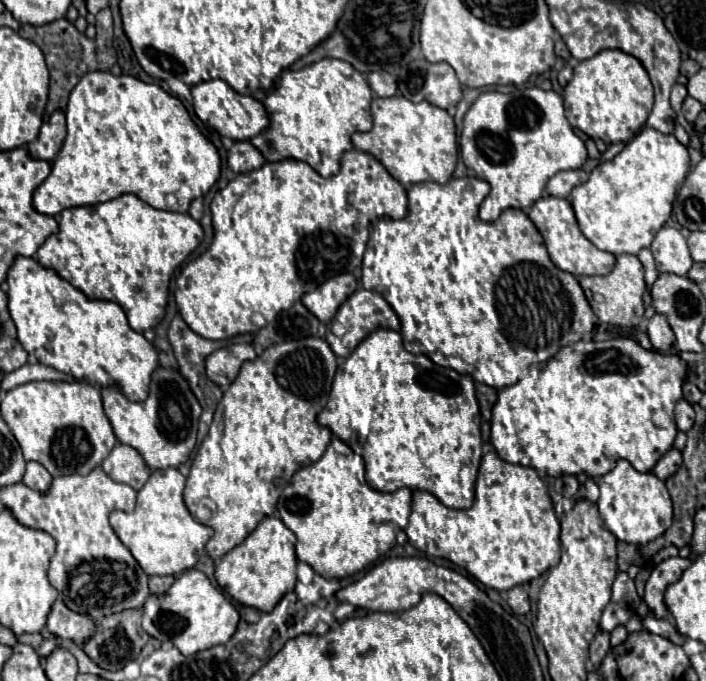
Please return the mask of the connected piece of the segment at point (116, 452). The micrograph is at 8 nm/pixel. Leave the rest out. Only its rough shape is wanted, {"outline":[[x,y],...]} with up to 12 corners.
{"outline":[[118,443],[102,469],[140,491],[150,477],[142,455]]}

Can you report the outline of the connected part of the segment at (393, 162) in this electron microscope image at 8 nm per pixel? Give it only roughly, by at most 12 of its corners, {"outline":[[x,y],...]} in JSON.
{"outline":[[374,97],[354,133],[404,187],[448,183],[454,119],[428,101]]}

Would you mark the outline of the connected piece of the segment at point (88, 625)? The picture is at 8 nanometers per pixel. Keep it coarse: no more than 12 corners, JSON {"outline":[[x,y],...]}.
{"outline":[[52,605],[46,629],[60,639],[92,639],[98,633],[88,615]]}

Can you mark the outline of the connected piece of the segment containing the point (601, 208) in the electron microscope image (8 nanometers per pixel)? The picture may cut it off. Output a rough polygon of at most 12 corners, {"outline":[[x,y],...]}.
{"outline":[[642,127],[570,193],[612,255],[650,247],[688,169],[674,135]]}

